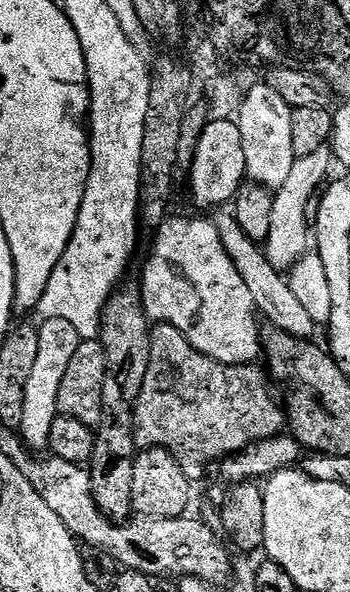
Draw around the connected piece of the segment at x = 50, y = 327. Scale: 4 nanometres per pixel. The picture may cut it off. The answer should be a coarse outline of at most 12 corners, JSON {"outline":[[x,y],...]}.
{"outline":[[43,321],[18,428],[46,450],[57,393],[81,340],[73,323]]}

